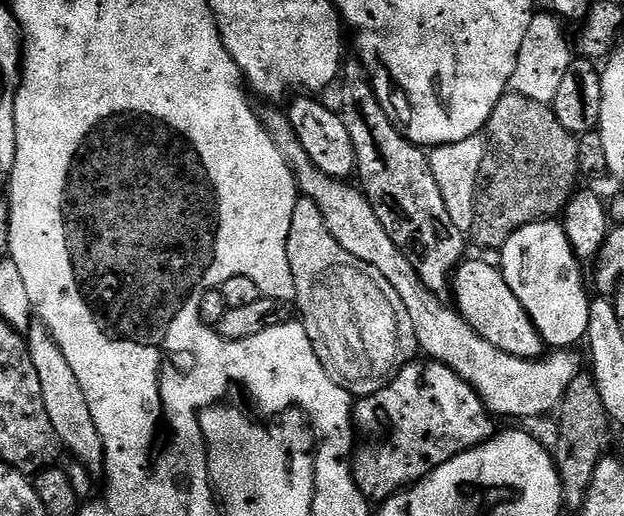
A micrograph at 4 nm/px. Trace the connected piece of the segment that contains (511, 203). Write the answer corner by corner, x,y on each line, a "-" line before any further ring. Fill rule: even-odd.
509,90
502,96
501,101
495,106
495,110
491,114
487,125
487,155
485,157
485,167
483,169
484,180
480,185
477,194
477,205
475,206
475,222
473,223
473,231
471,240
478,244
481,248
493,248
499,250
507,242
507,238
511,238
511,234
515,234
515,230
519,230
528,224
534,224
537,220
547,220
557,218
564,213
565,207
569,205
569,200
573,196
577,184
577,171
581,168
581,148
577,145
578,137
563,128
559,118
553,112
550,105
539,102
535,98
527,98
523,94

